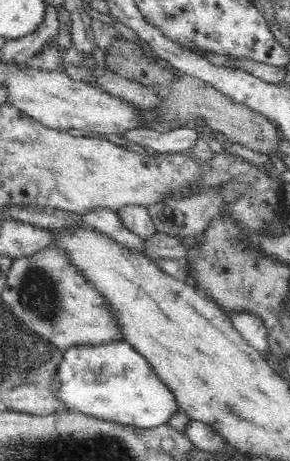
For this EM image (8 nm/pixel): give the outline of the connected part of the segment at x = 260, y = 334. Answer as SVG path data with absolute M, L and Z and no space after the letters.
M231 313L230 320L235 329L243 336L243 339L263 354L269 355L268 329L263 320L252 313Z

